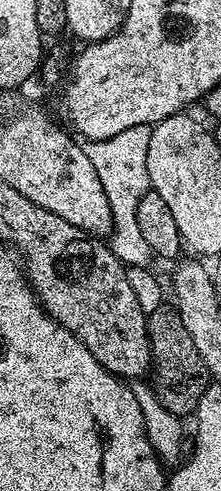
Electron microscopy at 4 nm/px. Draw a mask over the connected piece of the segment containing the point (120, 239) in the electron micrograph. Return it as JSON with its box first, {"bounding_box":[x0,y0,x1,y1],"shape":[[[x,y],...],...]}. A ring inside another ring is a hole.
{"bounding_box":[85,126,153,268],"shape":[[[134,126],[125,128],[125,132],[117,132],[117,136],[109,136],[109,140],[87,142],[85,146],[89,164],[97,168],[97,178],[101,180],[101,188],[105,188],[105,196],[109,200],[115,224],[115,229],[109,235],[110,248],[128,268],[147,268],[153,262],[149,244],[145,244],[145,236],[141,236],[141,227],[137,225],[137,204],[141,204],[141,196],[145,196],[151,189],[147,167],[150,135],[150,126]]]}

